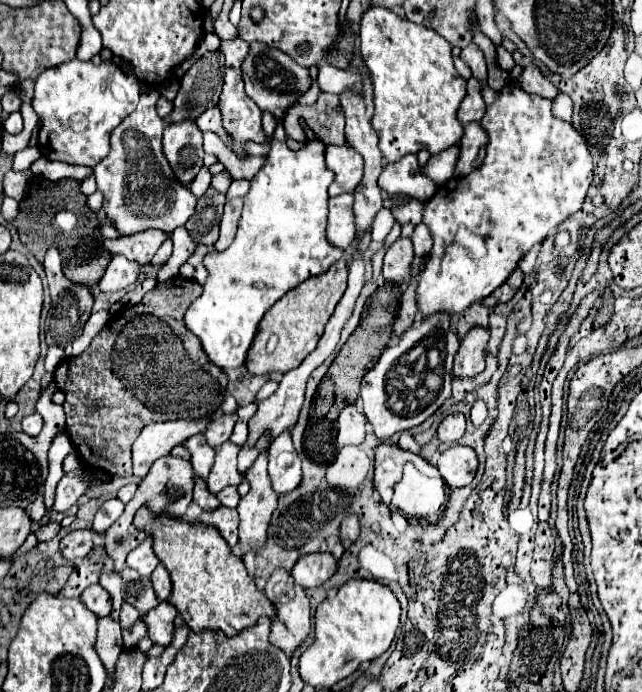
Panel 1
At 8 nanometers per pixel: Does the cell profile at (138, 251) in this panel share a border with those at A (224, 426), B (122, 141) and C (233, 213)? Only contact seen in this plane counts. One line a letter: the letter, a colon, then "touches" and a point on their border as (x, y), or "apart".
A: apart
B: touches (155, 228)
C: apart

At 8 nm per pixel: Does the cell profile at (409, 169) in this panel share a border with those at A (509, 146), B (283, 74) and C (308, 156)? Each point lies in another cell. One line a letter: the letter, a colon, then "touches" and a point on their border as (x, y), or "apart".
A: touches (433, 195)
B: apart
C: apart

